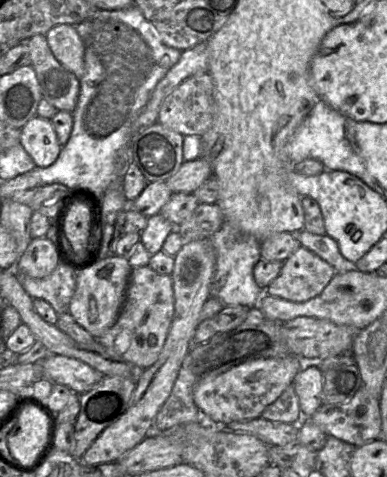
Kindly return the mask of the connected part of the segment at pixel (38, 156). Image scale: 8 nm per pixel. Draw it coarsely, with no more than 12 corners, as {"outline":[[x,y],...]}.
{"outline":[[34,116],[20,144],[37,167],[62,149],[51,120]]}

